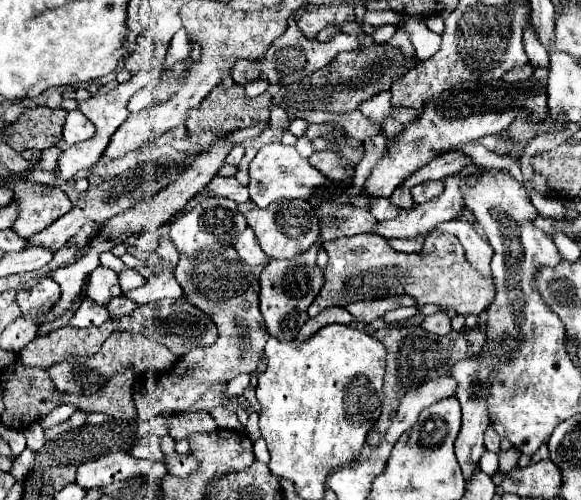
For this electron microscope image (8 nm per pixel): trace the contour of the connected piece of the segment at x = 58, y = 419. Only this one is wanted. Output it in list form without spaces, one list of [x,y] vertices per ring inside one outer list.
[[[63,404],[57,406],[49,414],[42,417],[42,427],[45,430],[50,429],[51,427],[69,419],[76,410],[77,409],[73,405]]]

